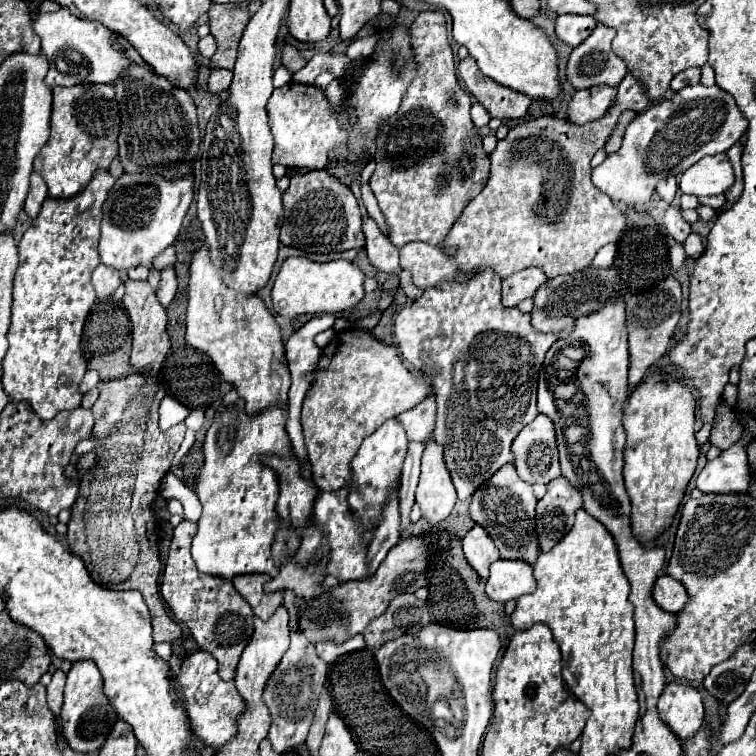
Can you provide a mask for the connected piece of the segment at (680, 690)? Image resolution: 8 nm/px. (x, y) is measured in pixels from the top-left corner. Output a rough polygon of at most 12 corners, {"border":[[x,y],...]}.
{"border":[[671,682],[659,714],[681,738],[703,724],[697,688]]}

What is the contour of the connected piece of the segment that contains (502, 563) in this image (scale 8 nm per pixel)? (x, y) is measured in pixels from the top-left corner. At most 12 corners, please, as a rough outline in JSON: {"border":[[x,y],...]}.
{"border":[[497,560],[487,578],[491,600],[535,592],[533,566]]}

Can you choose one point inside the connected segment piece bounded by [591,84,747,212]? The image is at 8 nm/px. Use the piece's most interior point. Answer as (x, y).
(665, 140)

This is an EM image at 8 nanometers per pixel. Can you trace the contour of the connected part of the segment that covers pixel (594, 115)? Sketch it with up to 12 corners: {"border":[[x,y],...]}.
{"border":[[617,88],[577,90],[567,122],[587,124],[603,116]]}

